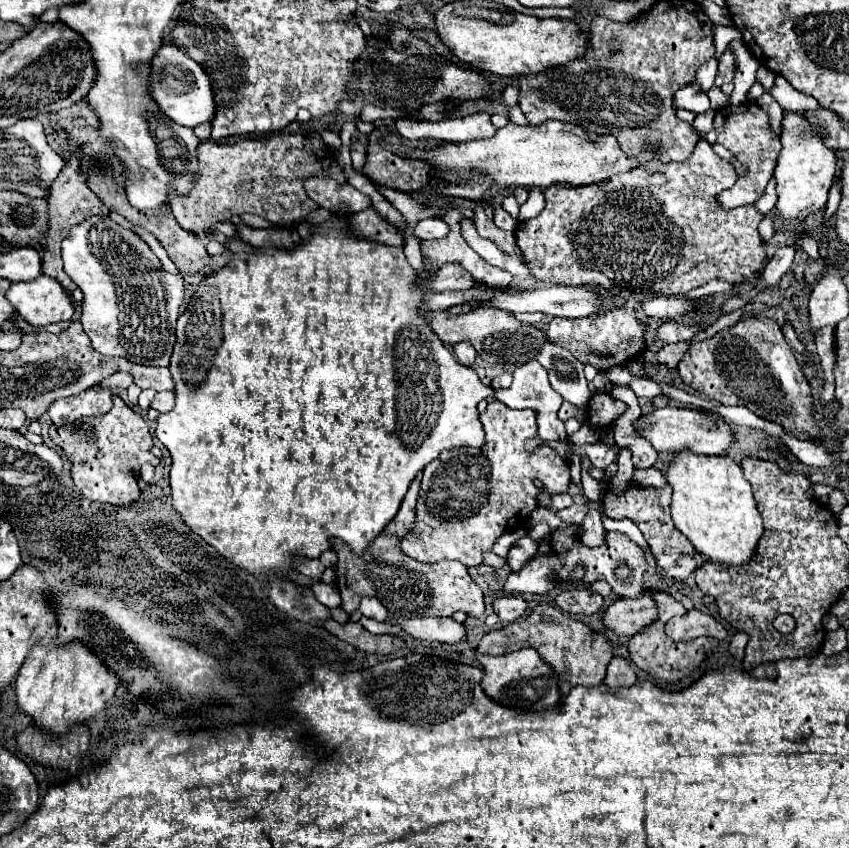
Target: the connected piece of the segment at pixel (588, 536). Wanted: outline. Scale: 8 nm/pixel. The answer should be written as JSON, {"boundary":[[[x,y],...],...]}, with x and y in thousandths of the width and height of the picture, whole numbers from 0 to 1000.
{"boundary":[[[691,592],[696,597],[694,601],[694,608],[689,608],[687,613],[687,620],[689,620],[689,630],[684,632],[684,642],[694,644],[694,646],[701,646],[701,644],[708,644],[713,642],[713,623],[708,618],[708,597],[706,592]]]}

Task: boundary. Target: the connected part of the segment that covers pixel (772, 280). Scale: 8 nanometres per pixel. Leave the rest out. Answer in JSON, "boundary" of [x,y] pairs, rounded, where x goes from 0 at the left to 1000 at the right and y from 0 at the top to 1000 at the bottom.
{"boundary":[[[925,290],[913,297],[913,302],[903,309],[903,314],[894,323],[894,330],[899,333],[901,340],[910,340],[920,330],[920,325],[929,318],[929,314],[934,309],[934,302],[936,302],[934,290]]]}

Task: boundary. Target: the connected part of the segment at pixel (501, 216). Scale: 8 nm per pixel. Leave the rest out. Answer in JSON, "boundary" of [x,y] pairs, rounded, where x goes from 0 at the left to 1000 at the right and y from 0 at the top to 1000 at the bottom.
{"boundary":[[[585,245],[583,248],[583,264],[585,264],[585,269],[590,269],[590,271],[600,271],[600,274],[607,274],[607,269],[609,269],[609,259],[604,257],[604,255],[600,255],[592,245]]]}

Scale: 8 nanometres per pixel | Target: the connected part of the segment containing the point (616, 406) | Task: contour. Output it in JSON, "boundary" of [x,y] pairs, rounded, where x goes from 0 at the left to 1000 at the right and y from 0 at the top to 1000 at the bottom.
{"boundary":[[[701,465],[691,476],[691,498],[701,505],[715,505],[720,495],[736,486],[736,474],[722,469],[720,465]]]}

